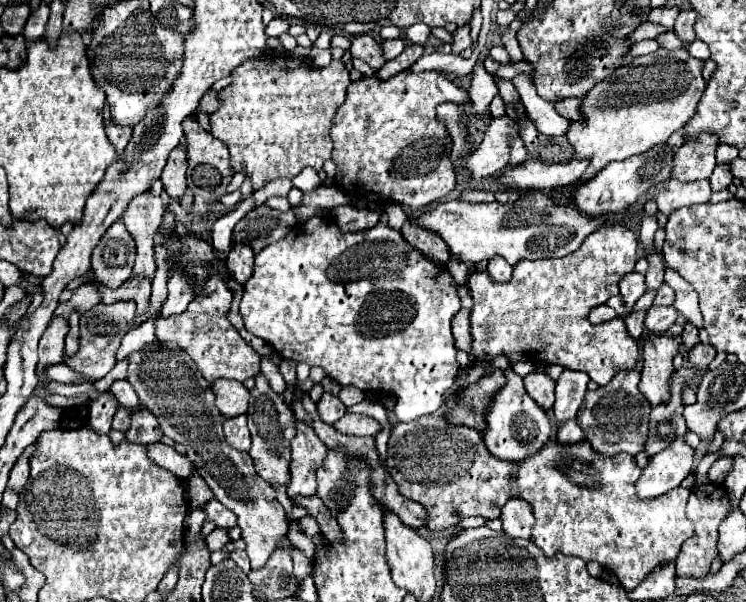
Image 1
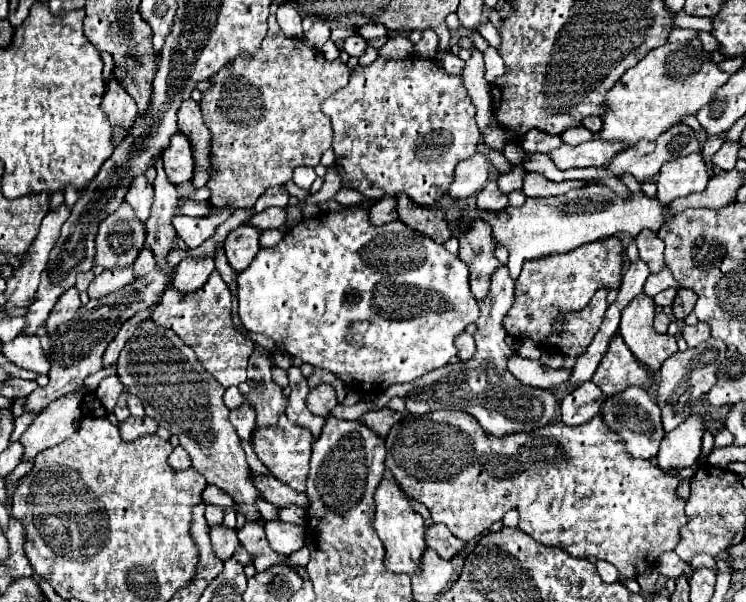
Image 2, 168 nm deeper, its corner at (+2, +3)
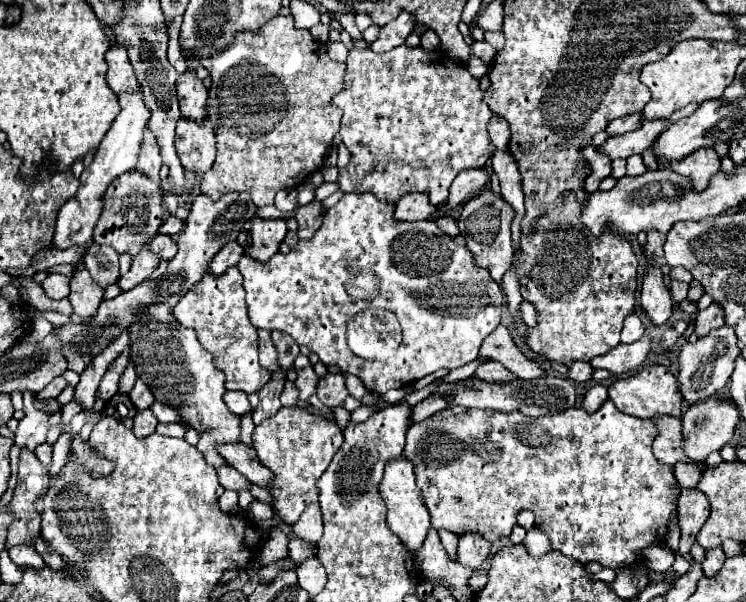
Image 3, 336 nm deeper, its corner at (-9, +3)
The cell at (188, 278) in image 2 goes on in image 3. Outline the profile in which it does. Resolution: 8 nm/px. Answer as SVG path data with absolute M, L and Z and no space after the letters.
M229 242L229 244L225 244L225 246L215 254L215 258L209 262L207 272L219 276L219 274L223 274L229 266L237 266L237 262L239 262L241 256L243 256L243 250L239 250L239 244L237 244L237 242Z

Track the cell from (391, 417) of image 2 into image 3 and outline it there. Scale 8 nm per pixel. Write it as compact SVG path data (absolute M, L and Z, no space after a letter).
M441 394L429 396L429 398L425 398L423 402L419 402L419 404L415 404L411 408L411 422L421 422L421 420L433 416L435 412L439 412L443 408L447 408L447 402L445 402L445 398Z

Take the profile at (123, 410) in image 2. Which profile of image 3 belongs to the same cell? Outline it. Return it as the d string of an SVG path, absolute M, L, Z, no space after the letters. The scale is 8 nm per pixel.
M141 378L135 382L129 398L131 398L131 402L133 402L133 406L135 406L137 412L143 412L143 410L147 410L147 408L153 404L151 390L145 386L145 382L143 382Z

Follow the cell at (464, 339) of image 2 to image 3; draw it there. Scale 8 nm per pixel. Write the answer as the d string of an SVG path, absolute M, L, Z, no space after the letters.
M483 360L479 364L479 368L475 370L475 376L485 382L507 382L507 380L515 378L507 368L503 368L503 364L499 364L495 360Z

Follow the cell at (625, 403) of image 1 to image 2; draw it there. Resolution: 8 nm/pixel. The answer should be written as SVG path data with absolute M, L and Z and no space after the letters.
M630 386L624 392L620 392L612 398L606 398L602 404L602 416L604 416L604 422L608 424L608 428L620 434L620 438L626 444L626 450L634 458L648 460L648 458L656 456L658 446L664 438L664 430L662 430L662 420L660 420L660 408L646 390Z

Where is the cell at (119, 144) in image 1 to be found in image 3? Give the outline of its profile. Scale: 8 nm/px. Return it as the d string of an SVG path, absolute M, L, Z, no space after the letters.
M109 48L107 52L107 84L115 94L123 94L123 92L135 92L139 88L135 74L131 72L131 64L127 60L127 52L123 52L123 48Z

